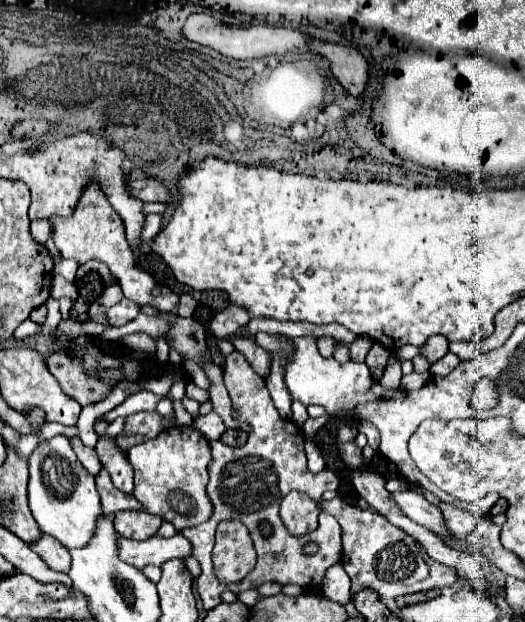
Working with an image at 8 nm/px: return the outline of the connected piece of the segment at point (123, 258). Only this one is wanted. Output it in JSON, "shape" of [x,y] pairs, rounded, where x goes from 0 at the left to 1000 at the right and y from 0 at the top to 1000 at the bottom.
{"shape":[[[183,288],[171,291],[156,304],[156,314],[149,320],[141,342],[133,349],[99,349],[99,359],[103,359],[103,375],[99,375],[103,391],[122,413],[141,413],[149,423],[164,423],[171,416],[198,420],[206,426],[206,432],[213,436],[213,442],[232,455],[236,477],[267,487],[267,492],[288,490],[307,500],[328,500],[335,495],[341,487],[341,474],[324,469],[322,477],[314,477],[314,481],[286,474],[293,452],[282,439],[270,439],[267,432],[255,429],[251,404],[248,404],[240,375],[236,375],[236,359],[232,359],[229,346],[206,326],[206,320]]]}

